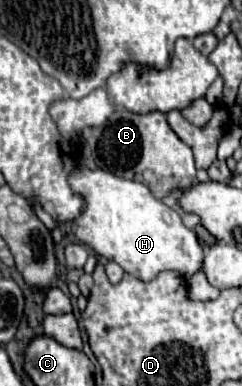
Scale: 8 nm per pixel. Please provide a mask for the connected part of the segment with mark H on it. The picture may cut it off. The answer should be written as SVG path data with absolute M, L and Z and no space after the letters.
M77 165L69 173L69 185L73 193L85 199L81 215L71 221L71 231L97 255L119 263L127 273L143 281L155 279L165 269L175 269L189 279L201 269L203 249L195 231L187 229L179 213L155 199L143 183L115 177L103 169Z

